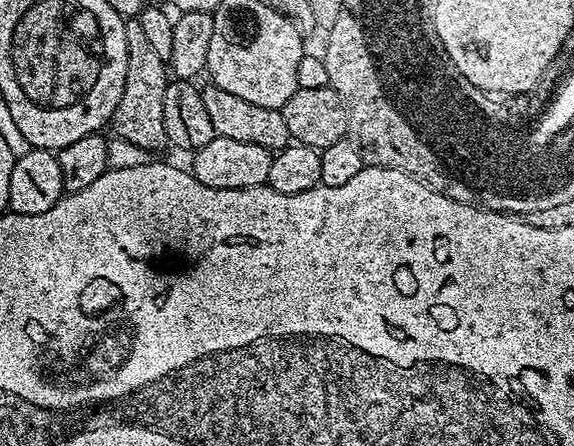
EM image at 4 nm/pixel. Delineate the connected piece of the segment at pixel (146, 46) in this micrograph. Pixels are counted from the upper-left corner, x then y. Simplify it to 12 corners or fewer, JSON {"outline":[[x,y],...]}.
{"outline":[[125,19],[127,77],[112,134],[150,153],[166,146],[166,60]]}

